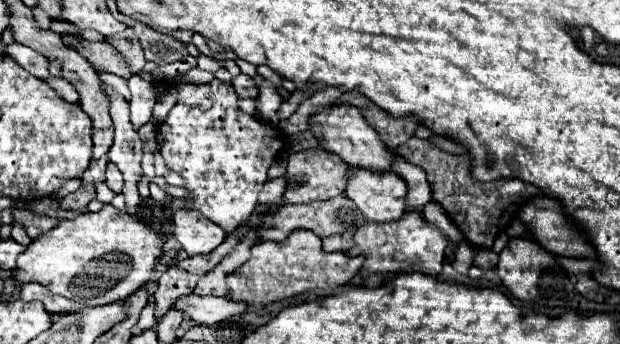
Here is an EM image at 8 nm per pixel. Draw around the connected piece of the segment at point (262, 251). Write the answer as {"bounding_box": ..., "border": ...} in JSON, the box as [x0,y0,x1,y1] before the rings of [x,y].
{"bounding_box":[227,230,361,306],"border":[[[295,230],[285,242],[259,242],[251,248],[251,260],[243,264],[243,272],[227,276],[227,286],[231,290],[231,300],[241,300],[247,304],[263,306],[275,300],[291,298],[313,290],[319,282],[343,286],[359,270],[361,258],[349,258],[343,252],[327,254],[321,250],[321,238],[311,230]]]}

